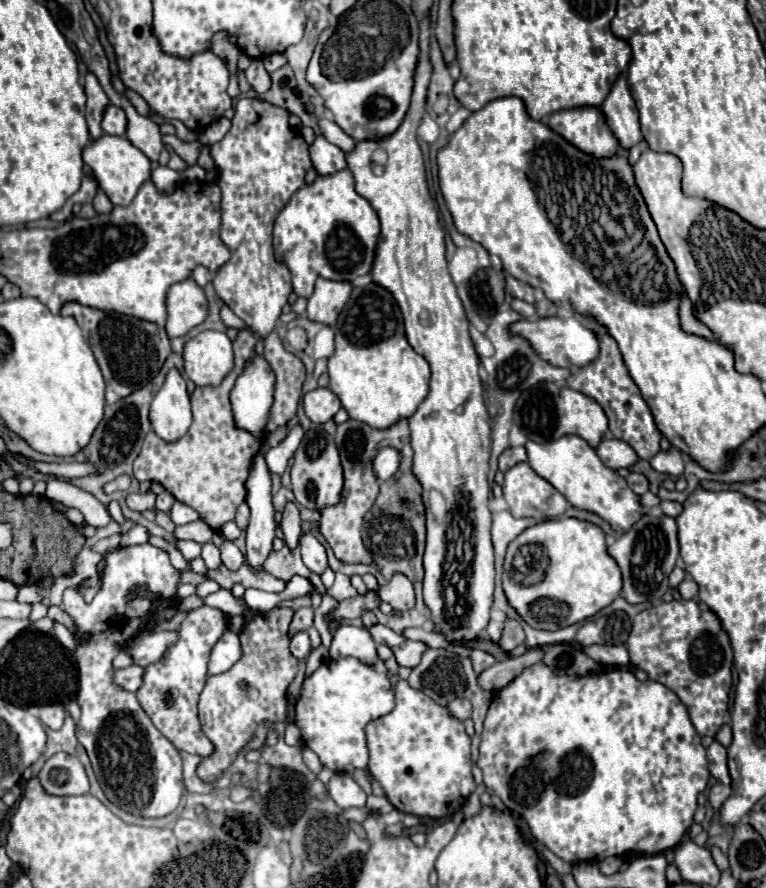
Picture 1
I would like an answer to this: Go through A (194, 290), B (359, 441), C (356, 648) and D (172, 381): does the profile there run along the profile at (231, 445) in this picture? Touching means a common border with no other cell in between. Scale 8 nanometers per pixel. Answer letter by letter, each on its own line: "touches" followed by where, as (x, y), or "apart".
A: apart
B: apart
C: apart
D: touches (182, 435)

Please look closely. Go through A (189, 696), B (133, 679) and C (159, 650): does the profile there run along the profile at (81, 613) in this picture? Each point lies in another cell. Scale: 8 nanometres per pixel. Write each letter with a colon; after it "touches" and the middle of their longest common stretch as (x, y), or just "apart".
A: touches (155, 725)
B: touches (120, 685)
C: touches (133, 637)

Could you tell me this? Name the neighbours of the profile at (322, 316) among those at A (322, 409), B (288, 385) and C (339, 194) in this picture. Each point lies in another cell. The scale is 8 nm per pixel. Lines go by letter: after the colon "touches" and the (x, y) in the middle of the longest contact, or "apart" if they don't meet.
A: apart
B: apart
C: touches (327, 279)

